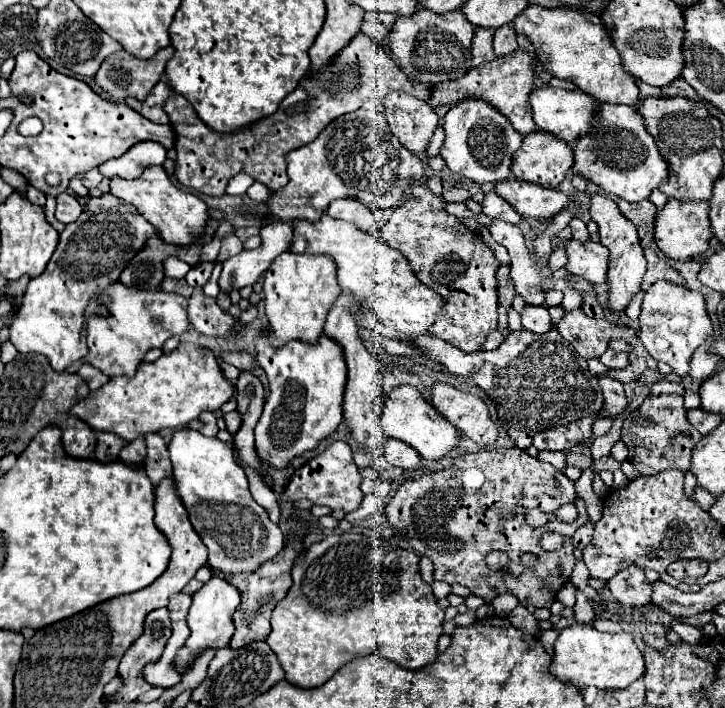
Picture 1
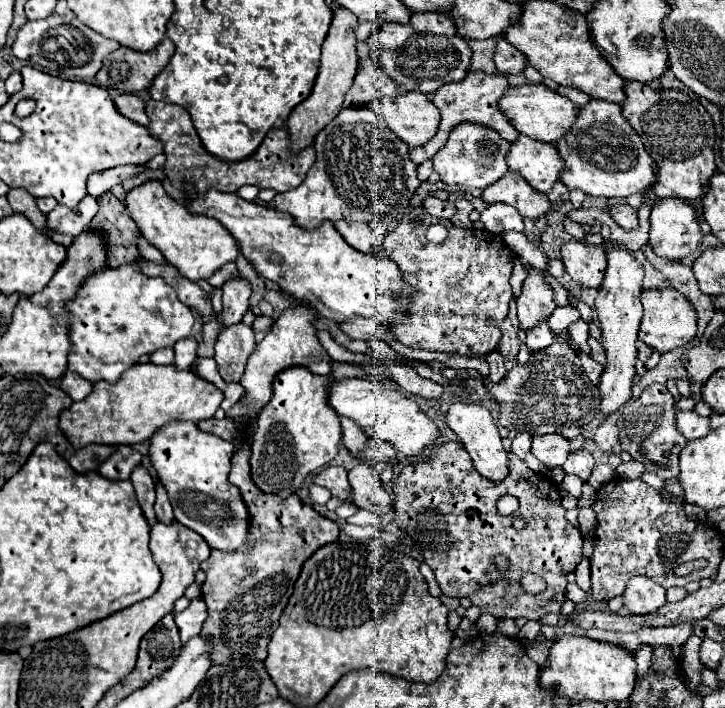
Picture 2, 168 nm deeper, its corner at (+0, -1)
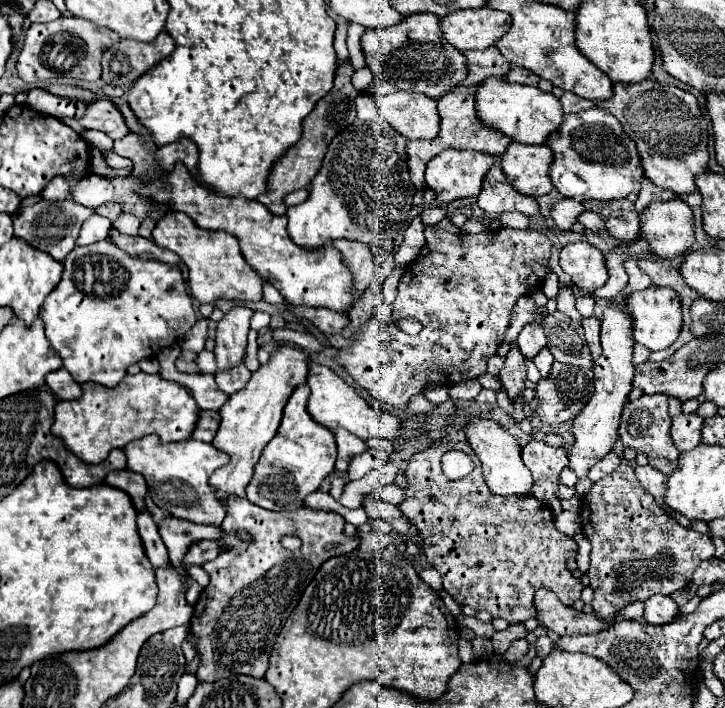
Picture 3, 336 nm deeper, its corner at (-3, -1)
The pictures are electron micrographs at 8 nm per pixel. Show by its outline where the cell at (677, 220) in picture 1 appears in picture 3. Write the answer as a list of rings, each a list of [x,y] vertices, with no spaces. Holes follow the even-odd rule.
[[[680,198],[652,202],[640,214],[640,234],[658,258],[674,258],[694,244],[692,210]]]

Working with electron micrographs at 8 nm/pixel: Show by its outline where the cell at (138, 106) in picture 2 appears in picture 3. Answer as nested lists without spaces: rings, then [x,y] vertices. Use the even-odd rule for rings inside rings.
[[[108,98],[90,102],[82,118],[66,118],[66,116],[62,116],[60,122],[70,126],[78,134],[82,134],[84,130],[102,130],[112,140],[124,138],[128,134],[128,128],[124,124],[122,114],[116,110],[116,106]]]

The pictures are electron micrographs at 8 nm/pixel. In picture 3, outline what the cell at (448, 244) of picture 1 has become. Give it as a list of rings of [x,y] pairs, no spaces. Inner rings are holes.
[[[428,226],[424,228],[424,236],[426,236],[426,244],[430,248],[430,254],[408,264],[406,266],[406,274],[402,276],[400,280],[400,286],[398,286],[398,296],[394,300],[394,308],[392,308],[392,316],[390,316],[389,322],[381,322],[370,316],[363,328],[352,338],[352,346],[348,348],[342,348],[338,350],[338,356],[336,356],[336,362],[354,378],[354,382],[368,390],[372,394],[372,398],[378,402],[378,404],[390,404],[394,408],[400,408],[400,410],[406,410],[408,408],[408,402],[414,394],[422,394],[426,390],[428,384],[434,384],[434,386],[452,386],[452,384],[458,384],[458,382],[466,382],[466,380],[474,380],[478,376],[482,376],[486,372],[486,362],[490,356],[494,356],[498,352],[498,346],[504,342],[504,332],[510,324],[510,314],[512,314],[512,308],[516,304],[516,300],[520,296],[526,296],[526,294],[532,294],[534,288],[542,286],[542,282],[546,280],[546,276],[550,274],[550,266],[548,266],[548,260],[550,260],[550,250],[552,250],[552,242],[548,240],[546,234],[540,234],[536,230],[514,230],[514,228],[500,228],[497,230],[486,230],[486,232],[480,232],[480,234],[452,234],[452,232],[446,232],[446,230],[440,230],[436,226]],[[406,316],[414,316],[414,318],[420,318],[420,324],[422,324],[422,332],[416,334],[416,336],[410,336],[402,330],[398,330],[396,322],[400,318],[406,318]]]

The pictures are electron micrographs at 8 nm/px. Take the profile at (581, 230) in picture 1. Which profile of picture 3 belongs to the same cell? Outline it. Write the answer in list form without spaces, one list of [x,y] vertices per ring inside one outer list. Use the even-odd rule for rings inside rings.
[[[562,198],[560,202],[556,202],[550,210],[552,220],[556,222],[556,226],[560,230],[570,230],[570,226],[576,222],[576,216],[582,212],[584,212],[584,206],[576,200],[568,200],[568,198]]]

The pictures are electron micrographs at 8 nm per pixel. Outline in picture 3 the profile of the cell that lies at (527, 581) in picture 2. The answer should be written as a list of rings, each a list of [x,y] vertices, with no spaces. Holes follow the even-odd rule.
[[[540,588],[540,592],[536,592],[534,608],[536,608],[536,620],[540,622],[540,626],[556,632],[558,636],[592,634],[608,626],[604,620],[596,618],[594,614],[578,612],[574,608],[564,608],[558,596],[554,592],[548,592],[546,588]]]

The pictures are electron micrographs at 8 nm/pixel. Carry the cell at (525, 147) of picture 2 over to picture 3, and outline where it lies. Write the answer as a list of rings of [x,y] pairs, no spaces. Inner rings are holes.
[[[512,142],[502,154],[502,170],[506,180],[518,192],[526,196],[544,196],[554,186],[548,180],[548,164],[552,164],[552,152],[548,146],[528,146]]]

